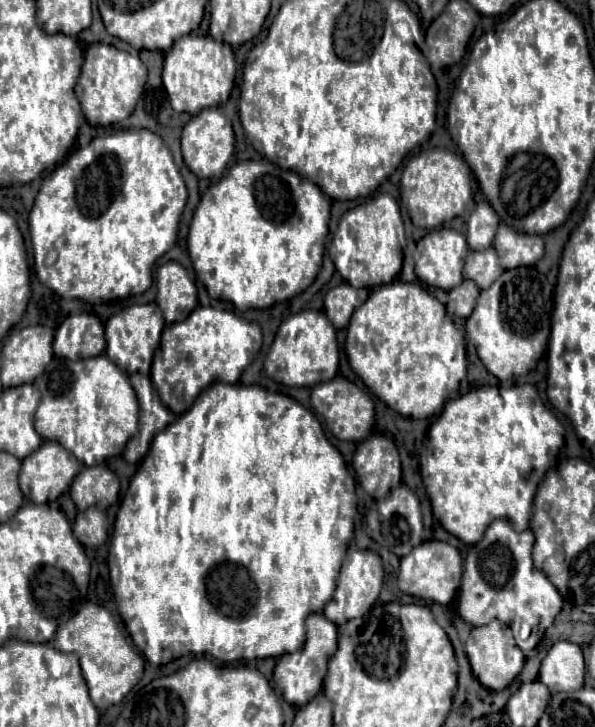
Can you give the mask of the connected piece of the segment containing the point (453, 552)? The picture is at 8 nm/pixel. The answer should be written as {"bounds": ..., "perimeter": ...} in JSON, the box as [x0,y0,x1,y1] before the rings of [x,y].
{"bounds":[398,540,462,604],"perimeter":[[[430,540],[414,548],[408,556],[400,562],[400,574],[398,574],[398,588],[410,596],[436,602],[436,604],[450,604],[456,596],[456,590],[460,588],[462,578],[462,556],[460,552],[440,540]]]}

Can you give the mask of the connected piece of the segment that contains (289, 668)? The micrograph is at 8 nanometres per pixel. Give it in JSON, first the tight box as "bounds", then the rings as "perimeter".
{"bounds":[274,614,338,706],"perimeter":[[[310,614],[306,618],[306,644],[302,650],[281,656],[274,668],[274,682],[282,690],[282,698],[292,706],[308,704],[322,688],[326,666],[330,656],[337,650],[338,630],[336,624],[326,620],[324,614]]]}

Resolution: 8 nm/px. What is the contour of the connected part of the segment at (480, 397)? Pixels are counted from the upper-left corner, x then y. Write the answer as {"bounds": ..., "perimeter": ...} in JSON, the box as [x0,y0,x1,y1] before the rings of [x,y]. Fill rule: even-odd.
{"bounds":[418,384,565,544],"perimeter":[[[514,384],[510,388],[473,388],[468,394],[446,402],[444,412],[430,426],[426,440],[424,452],[418,453],[419,467],[422,474],[431,480],[425,486],[432,502],[434,518],[440,520],[440,524],[464,544],[480,542],[486,526],[496,518],[510,520],[518,532],[526,530],[529,527],[532,500],[549,468],[549,451],[560,451],[565,444],[562,424],[544,406],[538,390],[532,384]]]}

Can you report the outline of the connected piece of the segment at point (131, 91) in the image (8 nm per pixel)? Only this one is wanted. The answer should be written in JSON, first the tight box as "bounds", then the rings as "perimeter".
{"bounds":[74,44,146,126],"perimeter":[[[90,44],[74,92],[86,120],[92,126],[108,126],[132,114],[144,90],[144,84],[146,84],[146,66],[138,56],[132,56],[110,44]]]}

